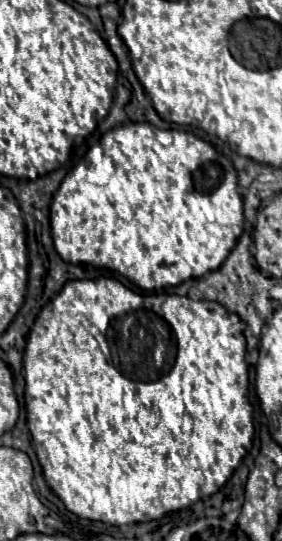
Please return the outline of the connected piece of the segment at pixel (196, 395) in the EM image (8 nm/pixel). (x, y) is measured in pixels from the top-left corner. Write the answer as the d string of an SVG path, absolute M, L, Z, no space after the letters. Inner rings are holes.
M100 277L94 280L70 280L48 305L42 307L28 335L26 351L24 351L24 377L26 377L24 399L26 399L27 423L44 477L48 473L50 489L62 499L68 511L72 511L82 519L102 521L108 525L144 523L144 521L160 519L166 513L188 509L196 501L213 495L224 485L224 481L232 477L234 469L240 465L242 457L250 449L254 437L252 405L248 401L246 339L244 339L244 323L240 321L240 317L230 313L224 305L216 301L206 301L206 299L192 301L188 297L180 297L176 294L148 295L148 297L144 295L144 309L138 307L140 307L140 294L134 293L115 279ZM224 371L226 371L226 395L222 395L224 391L220 389ZM160 383L164 391L162 403L158 393Z

